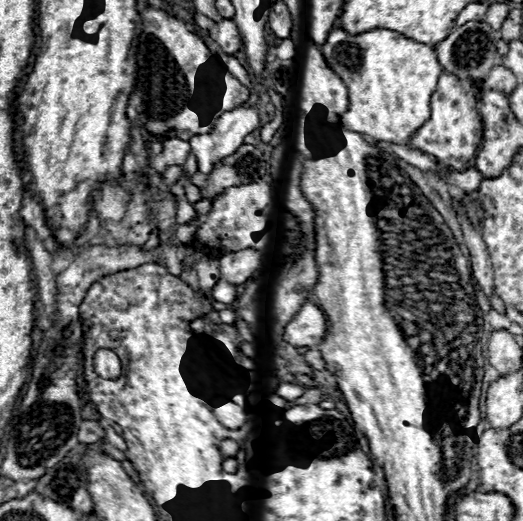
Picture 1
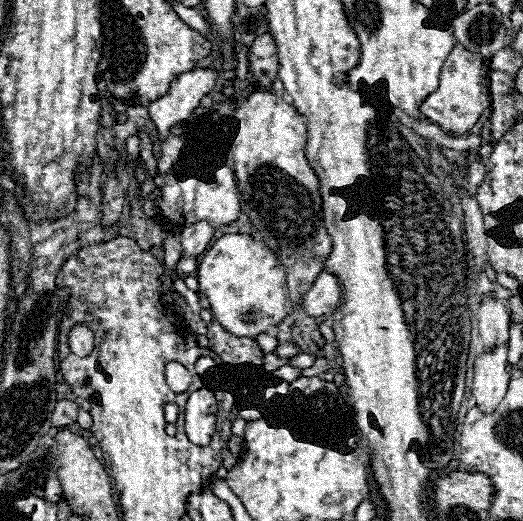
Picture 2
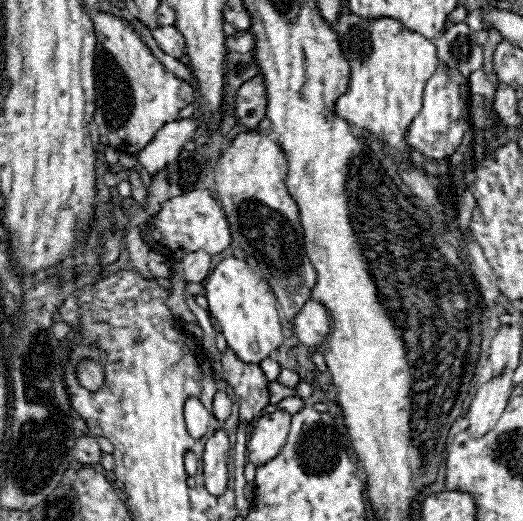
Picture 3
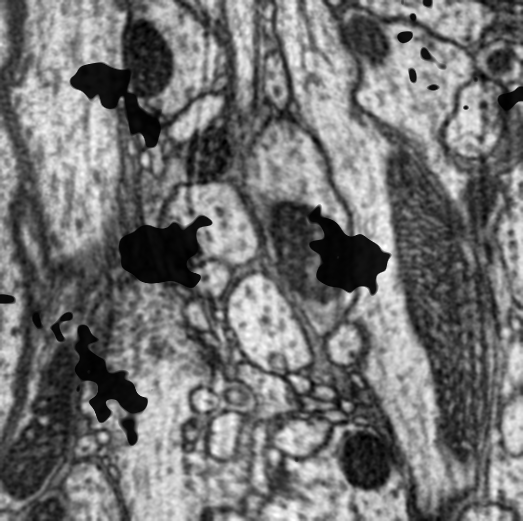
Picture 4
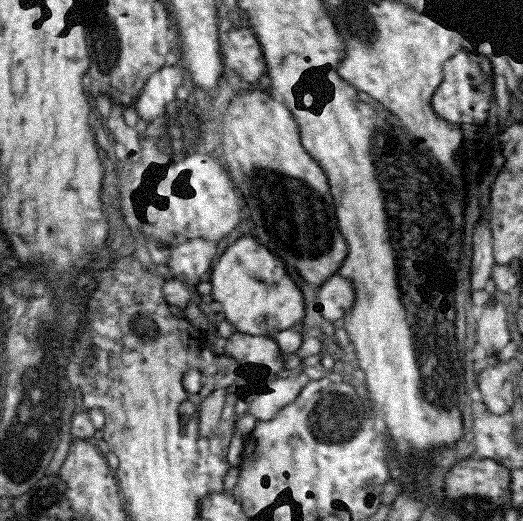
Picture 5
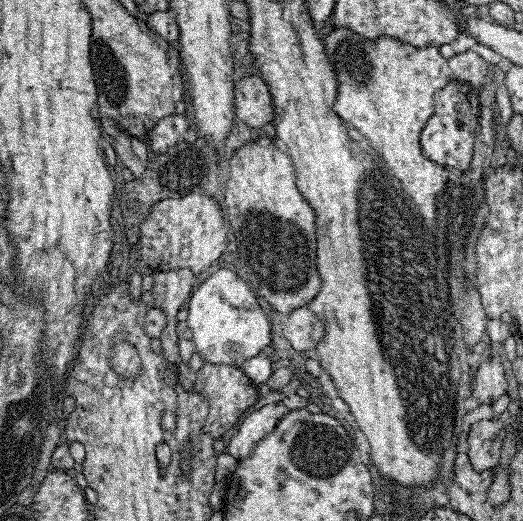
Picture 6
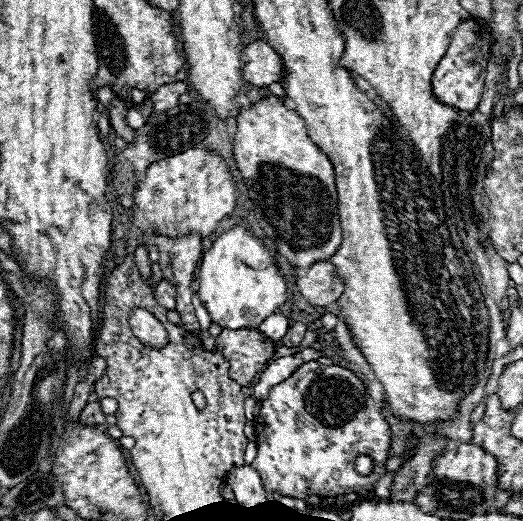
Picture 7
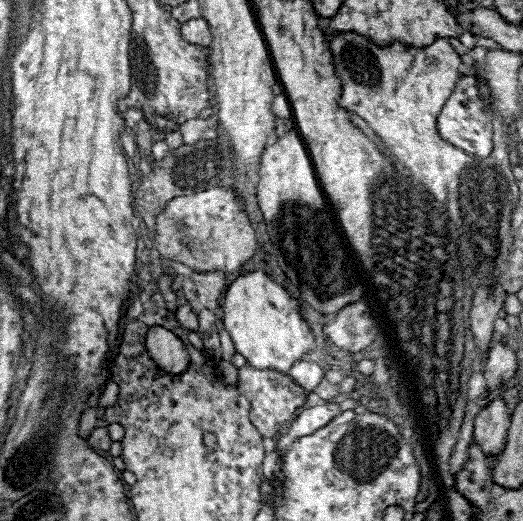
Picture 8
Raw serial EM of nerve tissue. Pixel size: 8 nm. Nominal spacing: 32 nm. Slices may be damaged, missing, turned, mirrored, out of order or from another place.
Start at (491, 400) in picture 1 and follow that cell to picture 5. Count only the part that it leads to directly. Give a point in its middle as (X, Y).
(496, 385)

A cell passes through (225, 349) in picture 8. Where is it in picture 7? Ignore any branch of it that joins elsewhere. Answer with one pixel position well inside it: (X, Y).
(204, 318)

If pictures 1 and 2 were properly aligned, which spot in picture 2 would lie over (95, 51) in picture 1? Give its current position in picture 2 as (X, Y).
(66, 16)

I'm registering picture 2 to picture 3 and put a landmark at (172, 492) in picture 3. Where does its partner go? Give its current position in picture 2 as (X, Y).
(150, 440)

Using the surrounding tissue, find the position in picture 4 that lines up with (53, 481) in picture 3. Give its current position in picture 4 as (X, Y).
(46, 482)

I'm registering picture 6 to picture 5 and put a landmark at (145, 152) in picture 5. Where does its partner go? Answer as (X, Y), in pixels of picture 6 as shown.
(152, 181)

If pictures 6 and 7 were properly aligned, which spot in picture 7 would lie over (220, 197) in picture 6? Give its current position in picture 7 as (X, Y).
(226, 149)

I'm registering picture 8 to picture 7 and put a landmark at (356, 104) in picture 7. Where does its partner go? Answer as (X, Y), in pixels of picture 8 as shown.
(354, 142)

